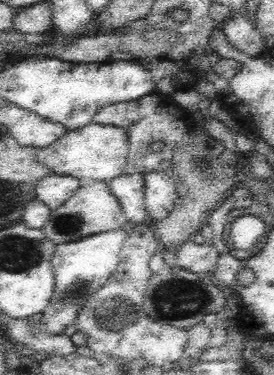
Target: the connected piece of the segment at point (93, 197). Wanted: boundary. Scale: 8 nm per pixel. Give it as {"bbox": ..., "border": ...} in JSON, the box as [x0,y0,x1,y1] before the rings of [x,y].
{"bbox":[42,180,129,245],"border":[[[96,180],[82,183],[79,188],[56,210],[50,213],[48,222],[42,226],[42,233],[54,242],[54,245],[60,245],[62,242],[71,242],[83,240],[86,236],[110,232],[122,226],[129,226],[129,222],[124,216],[124,210],[110,189],[110,183]]]}

